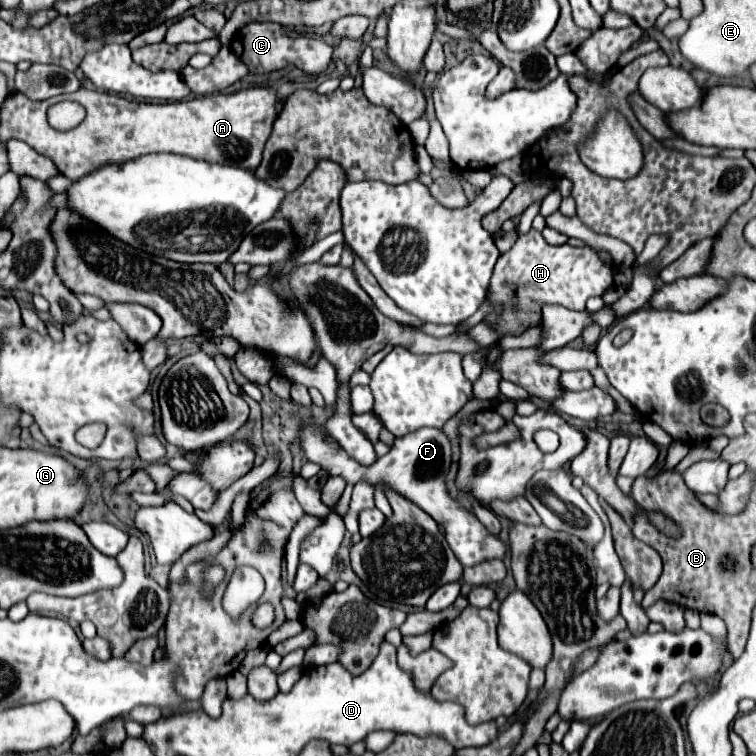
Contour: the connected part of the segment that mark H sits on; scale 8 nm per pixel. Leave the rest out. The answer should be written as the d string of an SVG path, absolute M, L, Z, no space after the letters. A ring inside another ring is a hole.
M530 229L528 233L520 235L518 241L512 245L512 249L502 253L494 265L494 275L490 279L490 287L486 293L492 311L484 317L484 323L488 323L498 333L498 339L506 335L516 337L522 335L528 327L542 323L542 305L550 303L550 305L562 305L566 309L582 311L590 297L602 297L612 285L614 285L614 267L602 261L596 251L592 251L590 247L570 247L570 245L554 247L544 241L540 231Z

